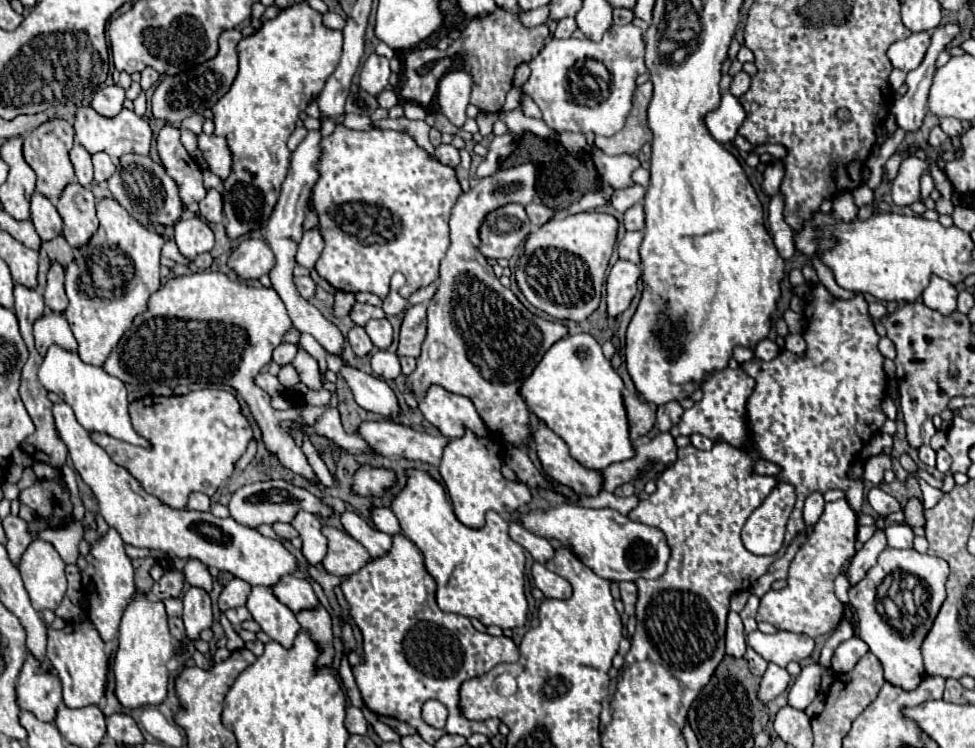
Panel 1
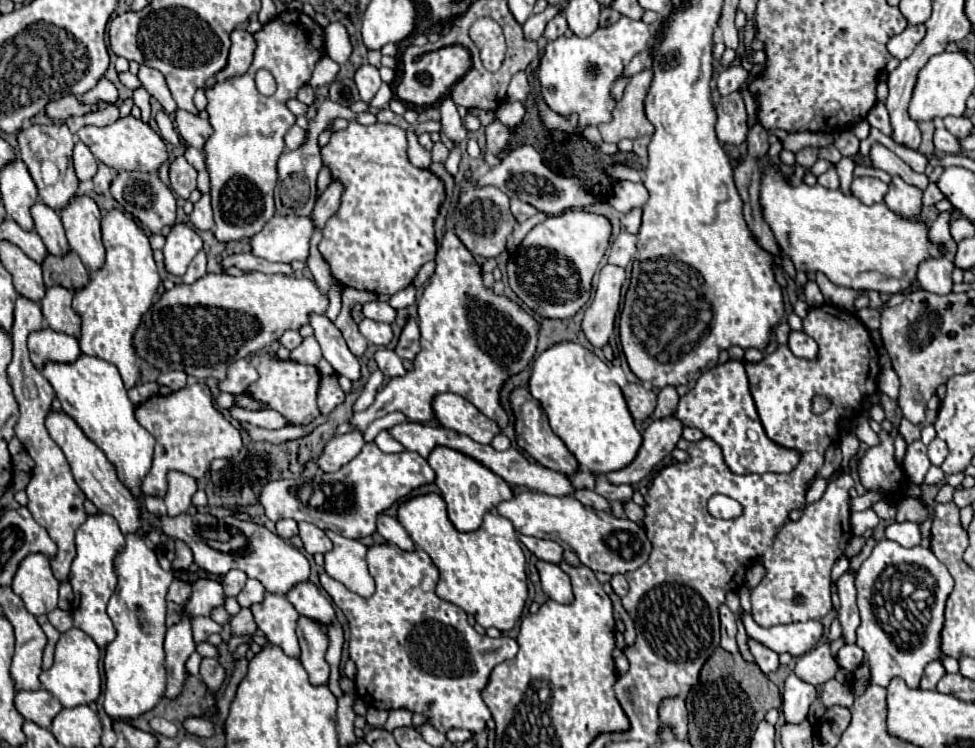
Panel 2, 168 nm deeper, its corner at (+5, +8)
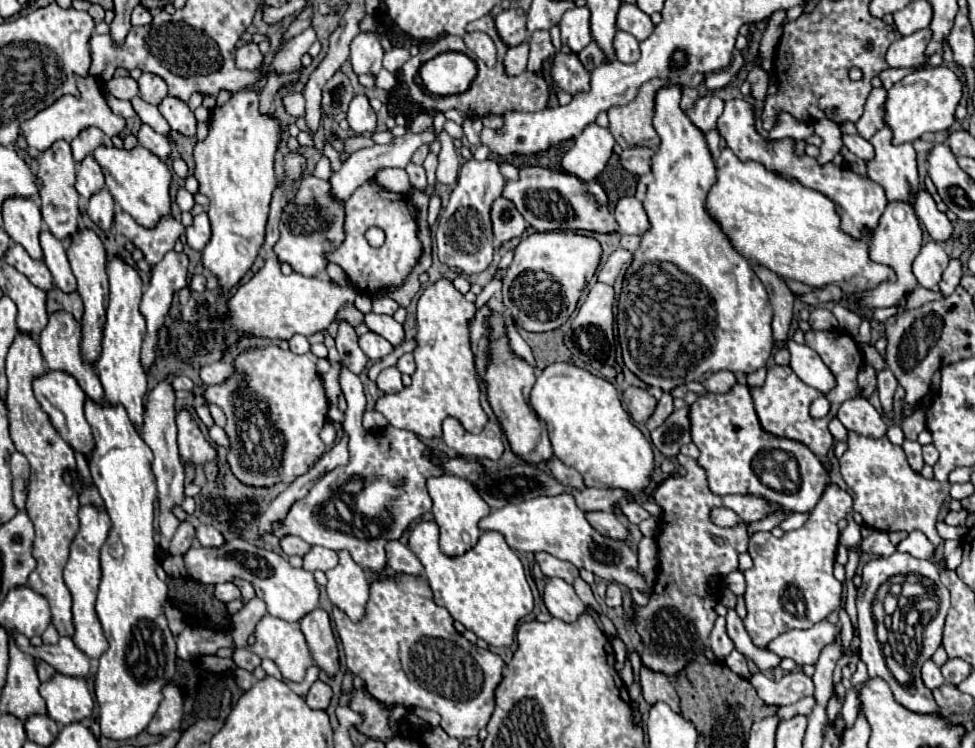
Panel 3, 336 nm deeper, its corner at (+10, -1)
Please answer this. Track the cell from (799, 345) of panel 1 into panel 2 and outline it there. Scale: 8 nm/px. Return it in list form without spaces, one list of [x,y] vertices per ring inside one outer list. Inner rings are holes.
[[[792,332],[788,340],[788,348],[798,358],[806,358],[806,360],[818,358],[818,344],[804,332]]]

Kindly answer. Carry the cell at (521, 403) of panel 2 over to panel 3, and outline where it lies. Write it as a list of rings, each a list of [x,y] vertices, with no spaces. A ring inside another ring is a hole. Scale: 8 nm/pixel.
[[[491,297],[489,307],[493,311],[491,313],[491,347],[493,347],[493,351],[491,351],[491,365],[487,367],[487,375],[485,375],[487,385],[489,385],[487,387],[489,405],[491,405],[493,413],[497,415],[499,423],[501,423],[505,435],[507,435],[511,451],[523,463],[549,463],[555,457],[551,441],[547,437],[543,421],[529,407],[529,391],[535,383],[533,367],[511,353],[511,347],[509,347],[509,341],[507,341],[505,329],[503,329],[503,319],[501,319],[501,313],[505,311],[503,303],[497,301],[495,297]]]

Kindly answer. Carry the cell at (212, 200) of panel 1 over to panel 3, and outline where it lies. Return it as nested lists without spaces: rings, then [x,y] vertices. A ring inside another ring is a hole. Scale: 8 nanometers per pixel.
[[[201,213],[201,215],[193,217],[193,223],[185,229],[185,235],[187,235],[189,247],[201,251],[207,245],[207,241],[211,239],[211,229],[209,229],[207,213]]]

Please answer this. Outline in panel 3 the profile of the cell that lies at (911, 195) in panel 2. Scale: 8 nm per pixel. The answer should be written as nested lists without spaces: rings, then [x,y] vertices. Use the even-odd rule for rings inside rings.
[[[889,201],[885,213],[881,215],[877,231],[873,235],[873,241],[869,245],[869,257],[873,261],[877,261],[877,263],[885,263],[885,265],[893,267],[895,273],[897,273],[897,281],[895,283],[881,283],[877,289],[873,289],[869,293],[863,293],[863,295],[853,295],[849,299],[851,309],[863,313],[865,309],[887,307],[887,305],[897,303],[905,293],[909,293],[909,291],[913,291],[917,287],[917,281],[915,281],[913,271],[911,271],[911,263],[917,257],[917,253],[921,251],[921,245],[923,245],[921,235],[923,235],[923,229],[921,229],[921,223],[919,223],[913,207],[909,207],[909,203],[893,203],[893,201]]]

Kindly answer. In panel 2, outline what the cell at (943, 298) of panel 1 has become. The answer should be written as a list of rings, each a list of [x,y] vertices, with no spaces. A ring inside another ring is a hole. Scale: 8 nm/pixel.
[[[946,256],[926,258],[918,266],[918,284],[934,294],[948,294],[952,290],[954,264]]]

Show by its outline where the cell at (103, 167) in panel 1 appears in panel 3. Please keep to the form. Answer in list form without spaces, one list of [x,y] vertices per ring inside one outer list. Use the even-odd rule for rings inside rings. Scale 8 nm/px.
[[[107,189],[97,191],[97,195],[91,195],[87,215],[93,219],[95,225],[99,225],[103,231],[111,229],[113,213],[115,213],[115,201],[113,201],[113,197],[109,195]]]

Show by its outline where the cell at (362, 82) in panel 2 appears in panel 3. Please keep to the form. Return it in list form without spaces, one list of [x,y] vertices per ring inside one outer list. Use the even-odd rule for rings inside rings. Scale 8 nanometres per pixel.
[[[359,93],[353,97],[347,109],[347,121],[349,127],[359,133],[373,133],[375,131],[375,111],[371,109],[369,97],[365,93]]]

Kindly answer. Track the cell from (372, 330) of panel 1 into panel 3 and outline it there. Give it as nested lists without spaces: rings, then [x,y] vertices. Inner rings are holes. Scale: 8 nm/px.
[[[367,331],[365,335],[359,337],[359,347],[363,349],[363,353],[369,359],[381,359],[393,351],[393,345],[387,339],[383,339],[381,335],[371,333],[371,331]]]

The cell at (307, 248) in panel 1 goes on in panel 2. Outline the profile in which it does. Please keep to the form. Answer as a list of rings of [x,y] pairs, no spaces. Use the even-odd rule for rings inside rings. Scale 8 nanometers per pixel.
[[[332,180],[330,186],[322,192],[322,196],[318,198],[314,212],[312,212],[312,222],[316,226],[324,226],[326,220],[336,214],[336,210],[340,208],[340,196],[344,194],[344,184],[340,180]]]

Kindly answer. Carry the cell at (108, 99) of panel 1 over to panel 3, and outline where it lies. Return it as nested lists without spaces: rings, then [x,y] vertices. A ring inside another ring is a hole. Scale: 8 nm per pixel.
[[[89,127],[85,131],[81,131],[81,135],[77,135],[77,139],[71,141],[71,149],[73,149],[73,159],[81,161],[85,155],[89,155],[95,147],[99,145],[113,145],[111,137],[107,137],[101,129],[97,127]]]

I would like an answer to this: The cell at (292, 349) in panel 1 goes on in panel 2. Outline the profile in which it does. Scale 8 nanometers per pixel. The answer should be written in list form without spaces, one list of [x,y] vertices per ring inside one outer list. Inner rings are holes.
[[[288,330],[288,332],[280,338],[280,342],[282,342],[282,346],[286,346],[288,350],[294,350],[296,346],[300,346],[302,336],[300,336],[300,332],[298,332],[298,330]]]

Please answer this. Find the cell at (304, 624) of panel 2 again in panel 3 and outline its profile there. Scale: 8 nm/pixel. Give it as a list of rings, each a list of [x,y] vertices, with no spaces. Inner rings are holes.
[[[317,679],[311,685],[311,689],[309,689],[309,693],[307,693],[305,699],[307,699],[307,705],[311,709],[327,709],[327,705],[331,701],[331,687],[325,681]]]

